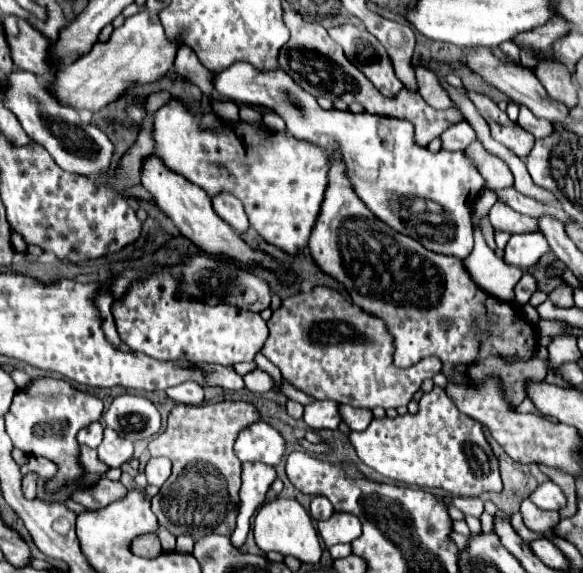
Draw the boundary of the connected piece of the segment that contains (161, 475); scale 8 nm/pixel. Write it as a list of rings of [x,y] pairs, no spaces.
[[[152,457],[148,461],[144,473],[146,473],[150,485],[162,487],[162,483],[170,477],[170,469],[172,469],[172,463],[170,463],[168,457]]]

